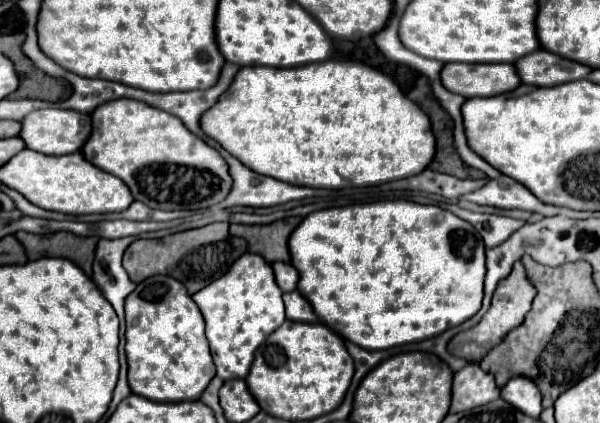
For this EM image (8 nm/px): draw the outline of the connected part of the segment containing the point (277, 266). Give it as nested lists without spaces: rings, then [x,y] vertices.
[[[276,261],[276,263],[272,263],[272,269],[274,269],[276,283],[278,283],[278,287],[280,287],[284,293],[296,289],[296,285],[298,285],[298,271],[296,271],[290,263]]]

